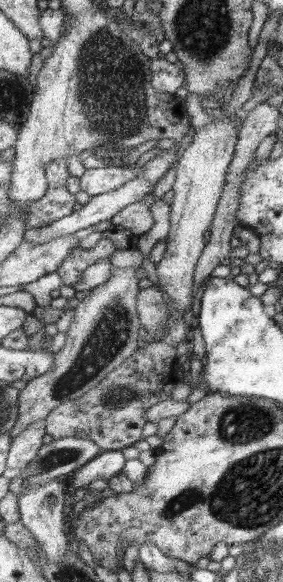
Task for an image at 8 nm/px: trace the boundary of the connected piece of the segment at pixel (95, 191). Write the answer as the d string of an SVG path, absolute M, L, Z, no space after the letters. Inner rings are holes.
M128 165L122 167L105 166L86 169L80 178L80 189L90 197L96 197L109 191L119 189L139 177L140 169Z

